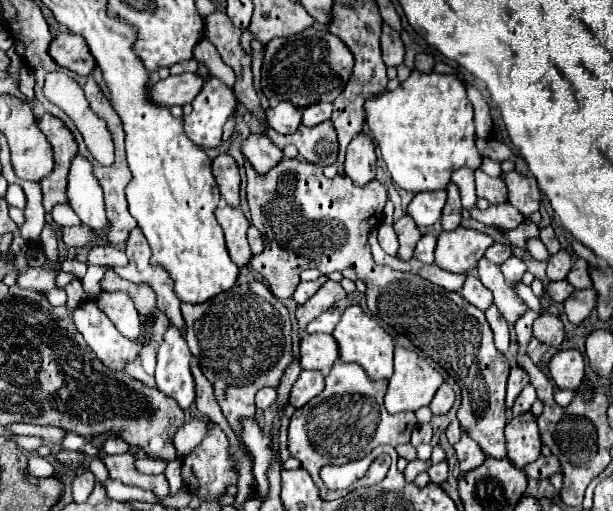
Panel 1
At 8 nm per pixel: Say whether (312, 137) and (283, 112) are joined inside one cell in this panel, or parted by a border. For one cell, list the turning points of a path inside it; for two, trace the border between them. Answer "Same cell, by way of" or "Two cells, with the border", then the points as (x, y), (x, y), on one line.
Two cells, with the border (267, 123), (271, 128), (273, 128), (273, 130), (276, 130), (279, 134), (284, 135), (294, 134), (301, 125)

